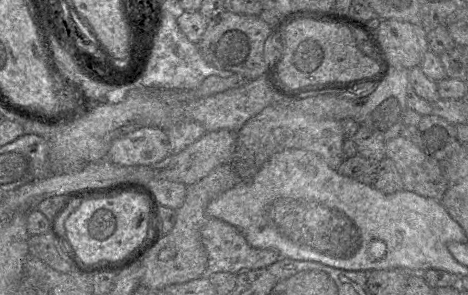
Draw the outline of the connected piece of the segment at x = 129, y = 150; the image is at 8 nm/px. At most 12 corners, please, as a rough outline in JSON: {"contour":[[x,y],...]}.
{"contour":[[142,127],[115,139],[107,158],[152,165],[171,154],[167,132]]}

